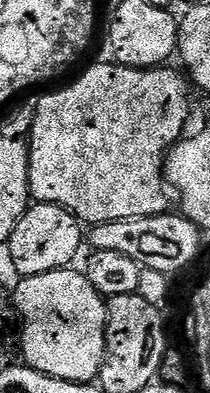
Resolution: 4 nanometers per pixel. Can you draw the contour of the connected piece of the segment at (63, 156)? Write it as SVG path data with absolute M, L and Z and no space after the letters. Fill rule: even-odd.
M115 62L96 64L88 68L73 84L60 88L57 92L48 92L37 104L34 104L32 134L28 141L28 190L33 201L41 204L57 204L76 215L77 220L88 226L118 222L122 218L146 218L163 216L169 211L168 195L164 178L164 161L168 151L185 135L184 127L188 124L188 88L189 81L183 71L175 72L172 66L159 68L127 68Z

